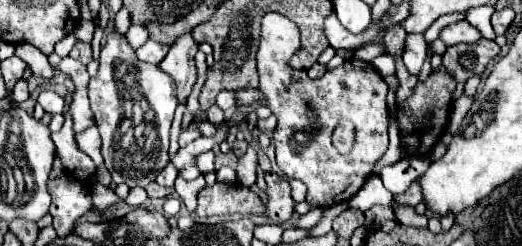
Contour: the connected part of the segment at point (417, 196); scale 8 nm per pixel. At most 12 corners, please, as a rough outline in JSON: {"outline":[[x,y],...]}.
{"outline":[[416,179],[406,193],[394,197],[404,205],[422,201],[422,185]]}

